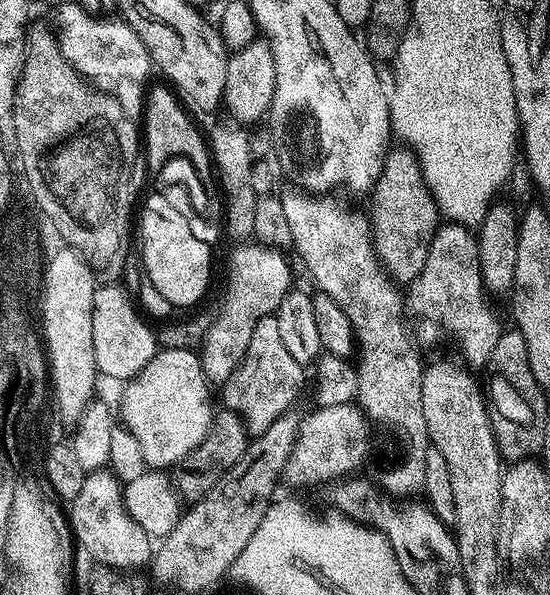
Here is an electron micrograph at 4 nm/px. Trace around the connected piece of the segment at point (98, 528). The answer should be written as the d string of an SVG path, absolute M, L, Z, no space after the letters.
M104 470L88 471L83 480L83 488L79 494L68 503L69 526L77 537L76 545L84 547L91 557L97 562L113 566L117 570L130 572L140 571L140 566L148 567L155 546L147 532L125 507L125 491L113 471Z

